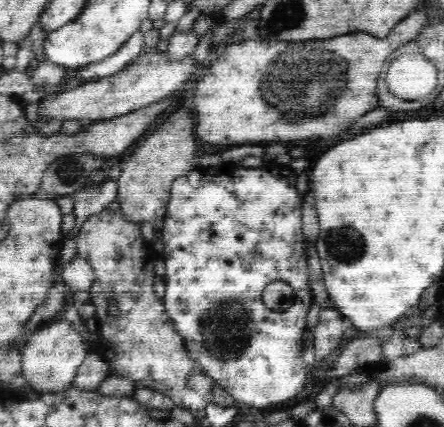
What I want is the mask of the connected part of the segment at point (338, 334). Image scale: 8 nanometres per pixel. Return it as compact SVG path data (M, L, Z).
M334 307L322 308L318 323L314 328L314 348L317 361L332 354L332 350L343 345L346 340L346 316Z

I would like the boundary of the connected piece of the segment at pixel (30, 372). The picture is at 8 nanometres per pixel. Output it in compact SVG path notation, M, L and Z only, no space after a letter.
M66 320L56 321L47 327L29 333L24 350L20 353L21 375L30 390L55 393L73 386L73 380L89 353L80 333Z

